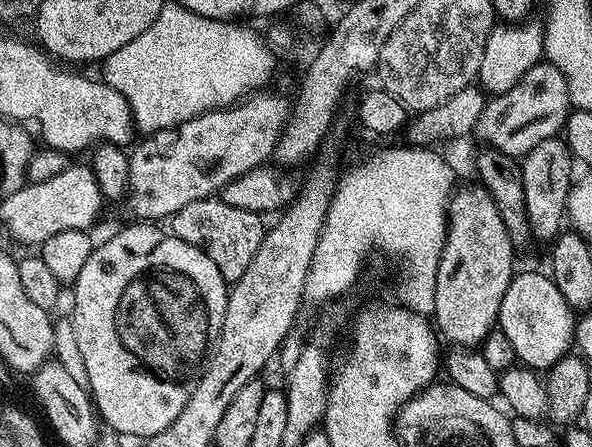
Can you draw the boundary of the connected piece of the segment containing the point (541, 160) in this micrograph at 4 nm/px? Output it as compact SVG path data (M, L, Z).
M557 136L542 140L542 144L524 155L522 159L522 185L525 188L525 210L528 213L528 223L531 231L537 236L555 239L561 233L566 222L566 207L568 194L572 191L574 181L574 159L570 148L564 143L563 137Z

